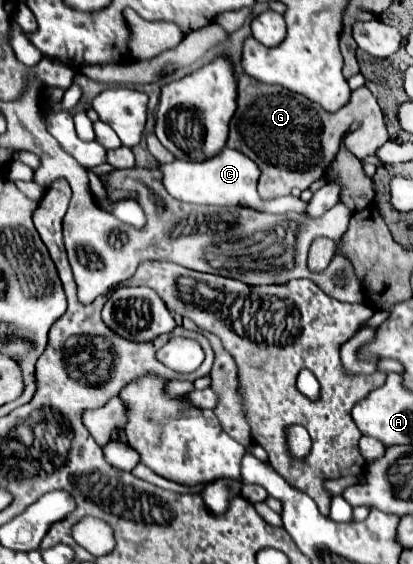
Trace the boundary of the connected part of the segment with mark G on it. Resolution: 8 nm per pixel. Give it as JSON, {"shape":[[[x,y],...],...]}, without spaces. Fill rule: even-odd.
{"shape":[[[240,74],[238,76],[238,110],[234,114],[234,122],[230,124],[230,136],[228,136],[228,148],[238,148],[242,154],[250,156],[260,168],[262,168],[262,176],[258,180],[258,194],[262,200],[272,200],[272,198],[280,198],[280,196],[288,196],[292,192],[292,188],[298,186],[298,170],[300,168],[300,190],[310,188],[312,182],[320,180],[324,170],[328,168],[328,164],[334,160],[334,156],[338,154],[338,140],[342,140],[344,136],[338,136],[340,130],[348,132],[348,128],[354,122],[362,122],[366,118],[380,120],[382,128],[384,126],[384,116],[378,108],[378,102],[374,98],[374,94],[370,90],[366,90],[364,86],[352,92],[352,100],[350,104],[346,104],[346,108],[340,108],[336,114],[328,114],[322,112],[322,108],[318,108],[318,104],[306,100],[304,96],[298,96],[286,88],[280,86],[270,86],[270,84],[262,84],[254,78],[250,78],[248,74]]]}

